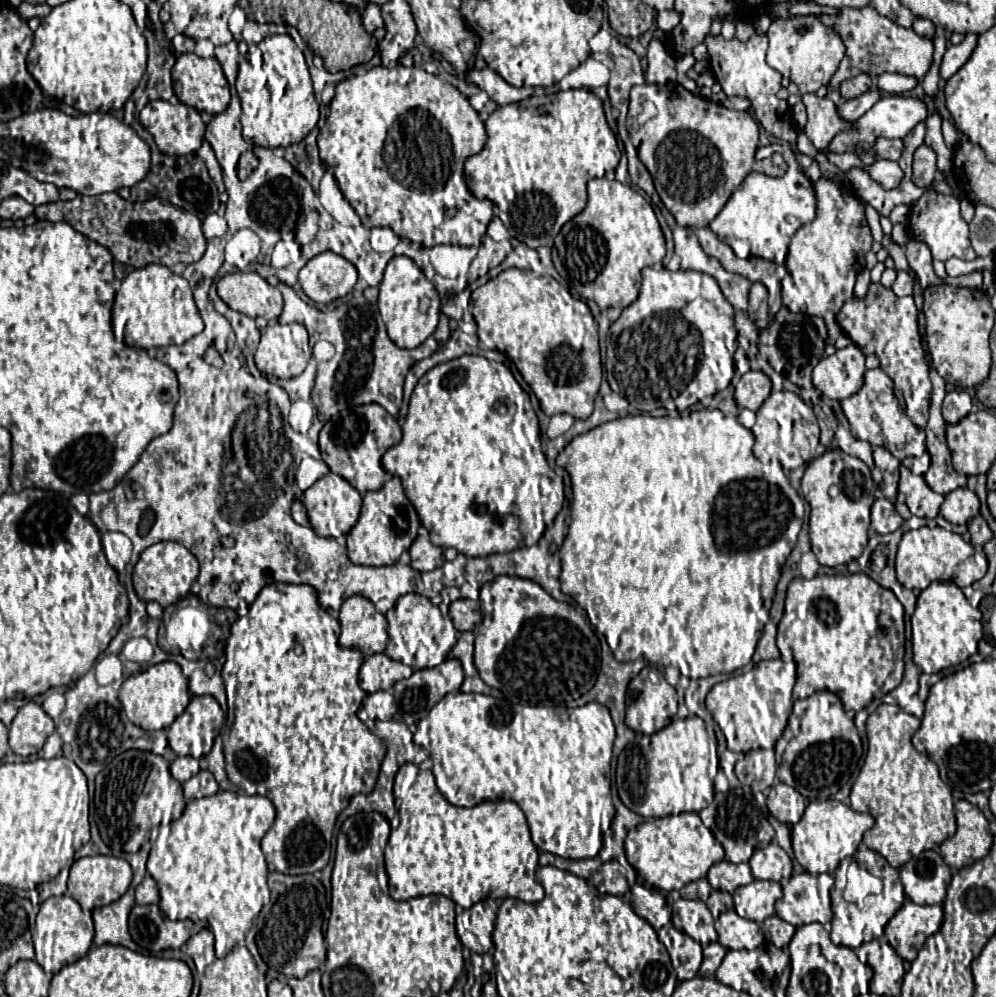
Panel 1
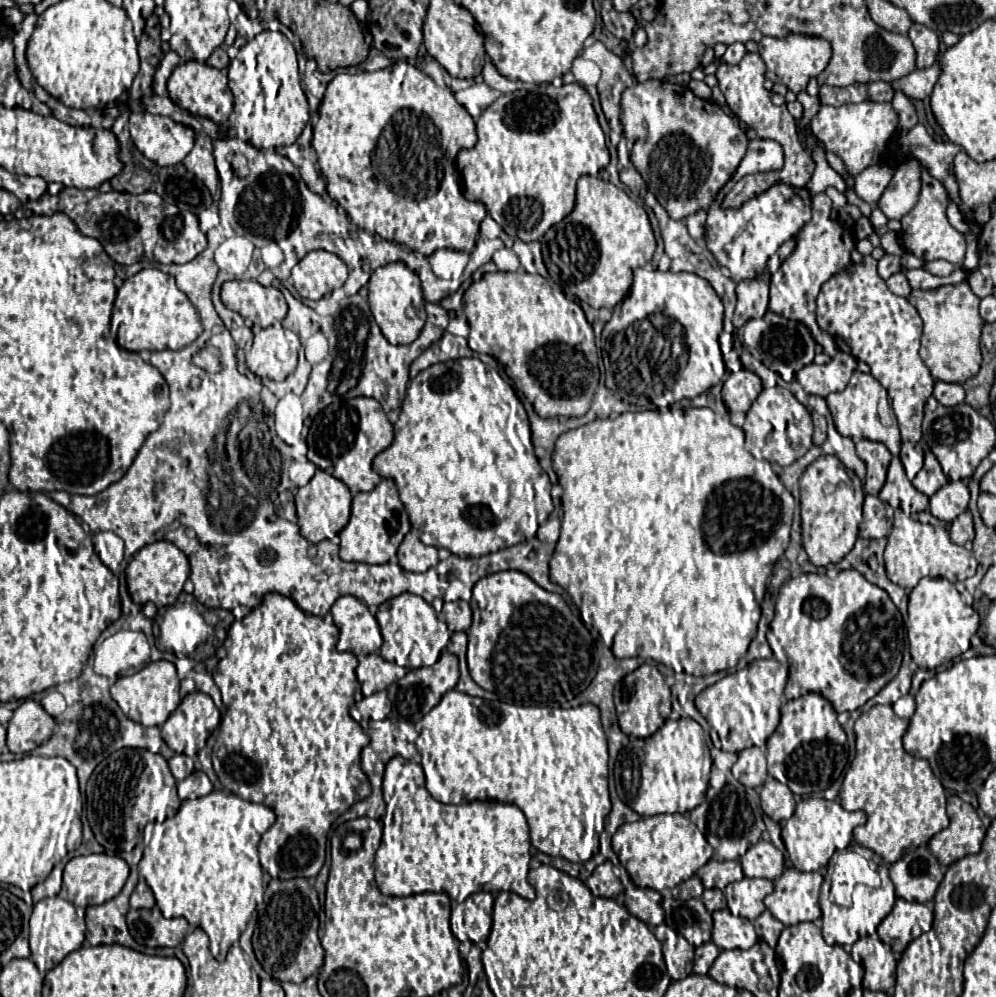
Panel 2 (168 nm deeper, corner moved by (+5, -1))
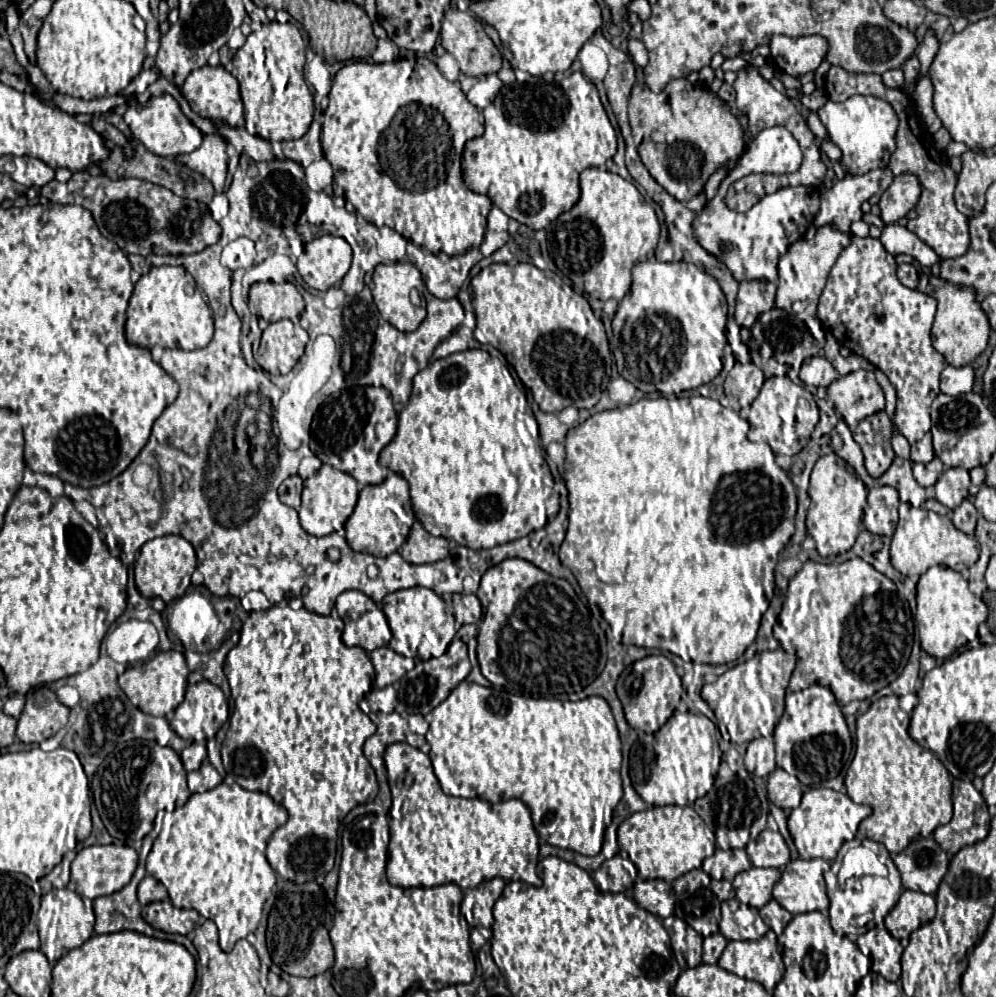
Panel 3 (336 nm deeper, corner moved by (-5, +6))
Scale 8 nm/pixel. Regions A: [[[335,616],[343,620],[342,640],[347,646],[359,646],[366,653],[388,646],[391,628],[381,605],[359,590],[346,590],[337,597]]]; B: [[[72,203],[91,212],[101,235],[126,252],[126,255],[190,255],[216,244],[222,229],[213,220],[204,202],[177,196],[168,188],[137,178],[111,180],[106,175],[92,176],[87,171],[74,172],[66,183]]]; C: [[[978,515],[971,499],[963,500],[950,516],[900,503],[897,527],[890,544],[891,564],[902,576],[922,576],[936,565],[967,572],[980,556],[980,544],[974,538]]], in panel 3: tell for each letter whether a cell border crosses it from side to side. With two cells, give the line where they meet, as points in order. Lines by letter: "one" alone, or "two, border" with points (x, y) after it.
A: one
B: one
C: two, border (950, 515), (952, 523), (960, 531), (973, 537)

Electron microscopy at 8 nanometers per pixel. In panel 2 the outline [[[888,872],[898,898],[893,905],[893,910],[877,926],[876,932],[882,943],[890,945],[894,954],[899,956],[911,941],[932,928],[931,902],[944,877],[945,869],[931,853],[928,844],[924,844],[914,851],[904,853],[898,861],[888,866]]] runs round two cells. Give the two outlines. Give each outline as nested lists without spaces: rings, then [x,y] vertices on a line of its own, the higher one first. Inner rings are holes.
[[[928,844],[908,851],[888,866],[896,897],[905,901],[931,904],[945,869],[931,853]]]
[[[897,898],[893,910],[879,923],[876,932],[882,943],[890,945],[894,954],[899,956],[911,941],[929,931],[932,925],[931,904]]]

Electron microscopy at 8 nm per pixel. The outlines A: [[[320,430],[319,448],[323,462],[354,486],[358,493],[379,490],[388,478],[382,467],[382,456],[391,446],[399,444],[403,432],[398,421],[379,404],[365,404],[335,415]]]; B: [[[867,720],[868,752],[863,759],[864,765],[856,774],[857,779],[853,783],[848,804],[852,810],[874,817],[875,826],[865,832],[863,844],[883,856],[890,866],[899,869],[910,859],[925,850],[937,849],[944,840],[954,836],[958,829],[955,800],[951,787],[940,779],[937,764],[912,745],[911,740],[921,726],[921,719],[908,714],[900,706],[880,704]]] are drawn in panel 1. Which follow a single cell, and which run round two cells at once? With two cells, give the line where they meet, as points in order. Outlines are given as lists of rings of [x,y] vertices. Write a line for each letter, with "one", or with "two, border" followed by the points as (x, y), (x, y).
A: one
B: one

